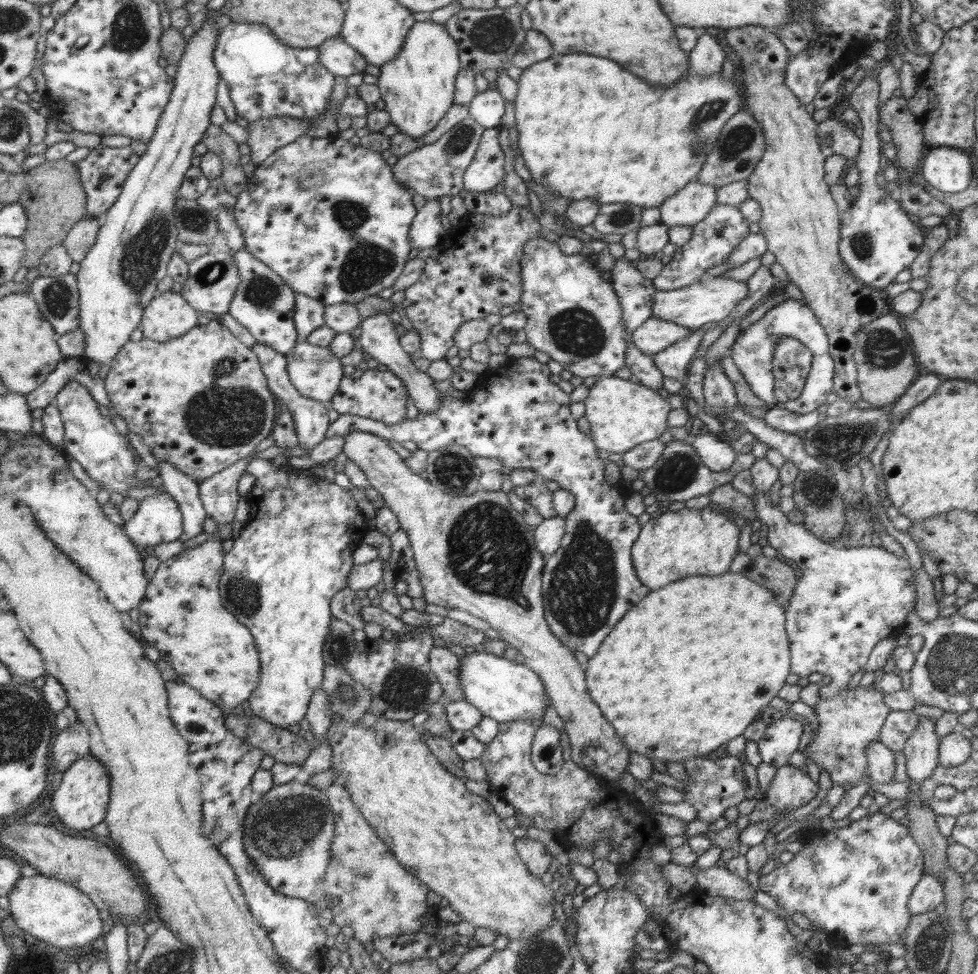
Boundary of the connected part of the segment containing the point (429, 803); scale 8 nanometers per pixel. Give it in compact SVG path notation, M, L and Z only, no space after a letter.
M366 712L364 718L356 724L350 724L346 720L332 724L326 732L326 743L332 746L333 758L332 768L336 770L336 780L339 776L344 778L344 788L350 793L350 799L358 810L363 814L363 817L368 821L368 824L376 831L376 835L384 841L386 847L392 851L396 860L406 868L406 870L412 870L412 874L416 874L422 882L429 888L430 891L434 891L442 898L446 898L450 903L450 907L464 922L472 924L475 928L490 928L492 932L496 932L497 935L506 936L508 940L520 940L520 938L532 938L536 936L538 932L546 930L548 926L552 926L552 920L554 918L555 898L554 890L550 886L544 884L540 875L534 875L530 873L526 863L522 861L516 847L514 846L514 840L516 836L506 827L504 823L505 819L496 815L492 804L486 799L486 797L478 796L478 794L472 793L466 787L466 783L456 775L451 774L448 770L442 767L442 764L431 754L431 750L428 748L424 741L423 732L416 728L410 721L399 721L380 717L378 715Z

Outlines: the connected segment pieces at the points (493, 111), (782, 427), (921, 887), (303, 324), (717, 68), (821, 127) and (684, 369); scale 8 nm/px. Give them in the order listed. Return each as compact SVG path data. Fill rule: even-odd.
M498 89L479 92L468 105L469 114L485 129L499 127L506 106Z
M782 407L770 408L763 416L766 423L777 430L792 434L801 434L821 424L824 420L820 417L818 409L808 414L790 412Z
M923 874L909 898L910 915L918 915L941 908L944 904L944 887L936 875Z
M295 294L294 324L297 332L297 342L304 342L312 331L325 324L325 304L320 299L304 294Z
M700 31L696 46L688 54L689 70L700 77L721 73L726 51L710 33Z
M832 117L817 123L817 136L824 137L832 151L847 160L855 160L860 153L861 139L855 129Z
M701 327L695 329L688 337L678 340L659 353L652 355L656 367L664 378L670 377L685 382L689 368L696 358L696 350L704 338L704 333Z

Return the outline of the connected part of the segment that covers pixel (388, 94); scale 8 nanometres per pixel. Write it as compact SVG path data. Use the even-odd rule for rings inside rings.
M418 20L410 27L398 55L381 66L377 85L391 124L398 126L399 132L420 140L452 106L456 76L462 68L458 50L445 25Z

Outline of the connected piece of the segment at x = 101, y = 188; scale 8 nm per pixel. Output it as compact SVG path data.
M98 146L88 154L87 158L76 162L81 179L81 186L87 198L87 217L101 220L108 209L116 202L118 195L121 194L123 185L128 179L128 174L134 169L139 160L130 147L108 148Z

